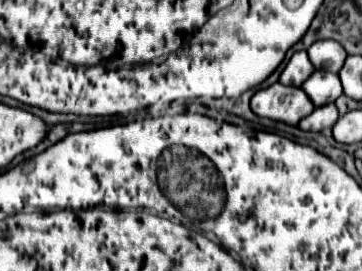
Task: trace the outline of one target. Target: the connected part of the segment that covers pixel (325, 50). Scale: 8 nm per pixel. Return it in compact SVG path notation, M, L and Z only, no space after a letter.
M315 41L309 49L309 59L315 65L315 69L325 69L331 73L337 73L345 63L345 49L337 41Z

